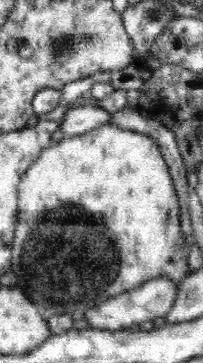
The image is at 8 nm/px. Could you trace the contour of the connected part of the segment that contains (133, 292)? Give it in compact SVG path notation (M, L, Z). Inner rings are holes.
M159 277L145 281L141 286L135 287L126 293L109 298L103 304L97 304L85 311L85 321L91 325L91 329L119 331L125 330L132 324L140 324L154 321L159 317L166 317L171 311L177 298L177 284L169 277Z

